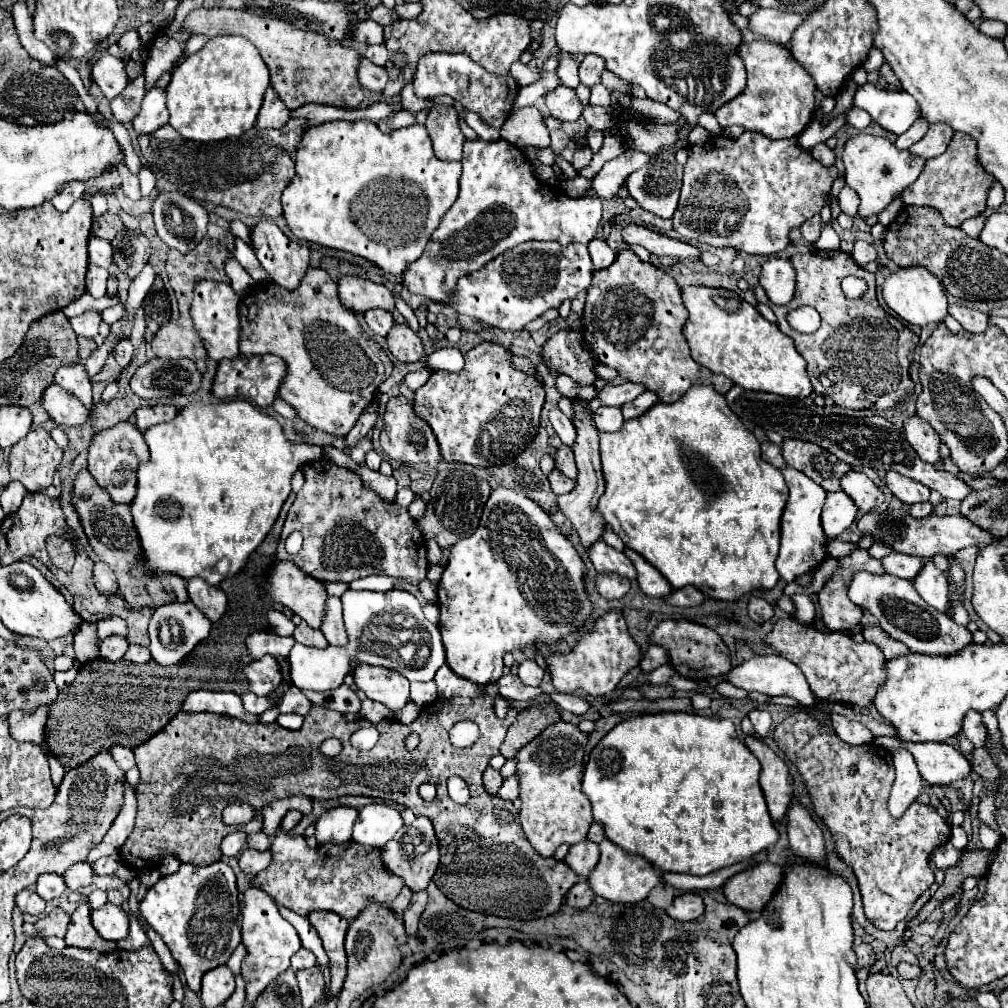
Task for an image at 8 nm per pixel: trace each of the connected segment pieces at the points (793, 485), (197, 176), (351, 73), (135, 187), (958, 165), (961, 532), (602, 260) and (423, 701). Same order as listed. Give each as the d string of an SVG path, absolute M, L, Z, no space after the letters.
M791 466L781 470L785 482L789 486L789 500L781 520L781 550L777 558L777 570L785 582L793 582L795 578L813 572L821 566L827 556L827 536L821 528L821 508L825 502L825 490L817 486L811 478L805 478L799 470Z
M289 118L289 122L279 130L251 128L241 138L213 144L189 142L165 124L151 134L141 134L137 140L147 168L159 178L163 176L169 180L177 190L201 202L227 206L247 216L265 216L275 220L283 214L281 194L295 176L295 158L305 124L305 118Z
M211 8L193 10L185 16L179 30L187 34L203 34L207 38L241 34L259 50L271 72L271 84L285 98L285 104L295 110L299 106L317 102L337 108L359 108L363 102L363 88L357 78L359 52L339 42L325 42L321 32L301 30L279 18L269 18L263 13L247 9Z
M125 164L117 166L117 172L119 172L119 174L121 174L121 178L123 178L121 188L123 188L125 196L127 196L127 198L131 198L131 200L141 200L141 198L143 198L143 194L141 194L141 190L139 190L139 180L137 180L137 176L133 176L133 174L127 170L127 166L125 166Z
M955 132L949 148L941 156L927 160L921 178L917 178L917 182L913 182L913 186L909 186L901 198L905 204L931 206L939 210L945 224L957 228L965 220L987 210L987 190L993 180L995 178L989 178L989 174L985 174L985 170L981 170L981 164L977 162L977 144L973 144L969 136Z
M885 510L885 512L869 512L865 514L859 524L859 532L873 534L875 540L889 544L895 552L901 554L917 554L921 558L931 558L935 554L953 556L957 550L963 550L973 544L995 544L1001 538L995 538L989 530L981 530L973 522L963 516L927 516L927 518L913 518L903 510Z
M595 238L595 240L589 242L589 252L591 252L591 258L593 258L595 270L609 268L615 262L615 252L601 238Z
M411 682L410 699L419 706L429 706L437 698L437 684L431 682Z

